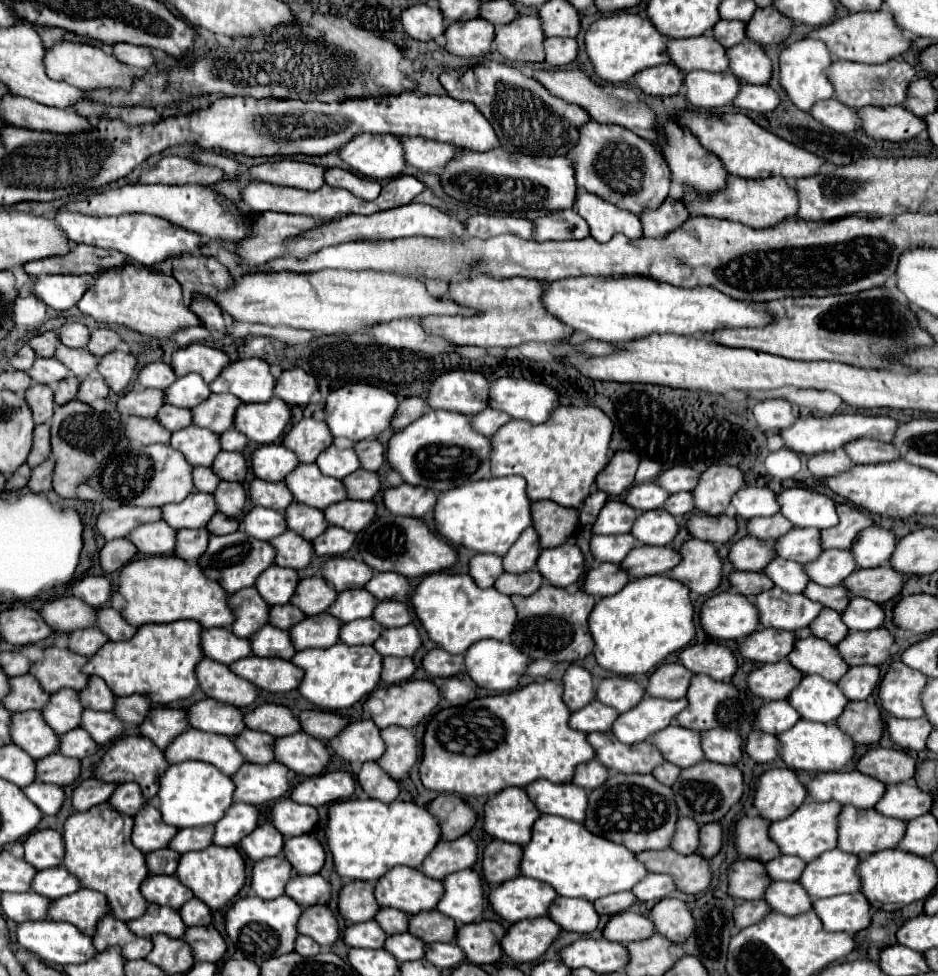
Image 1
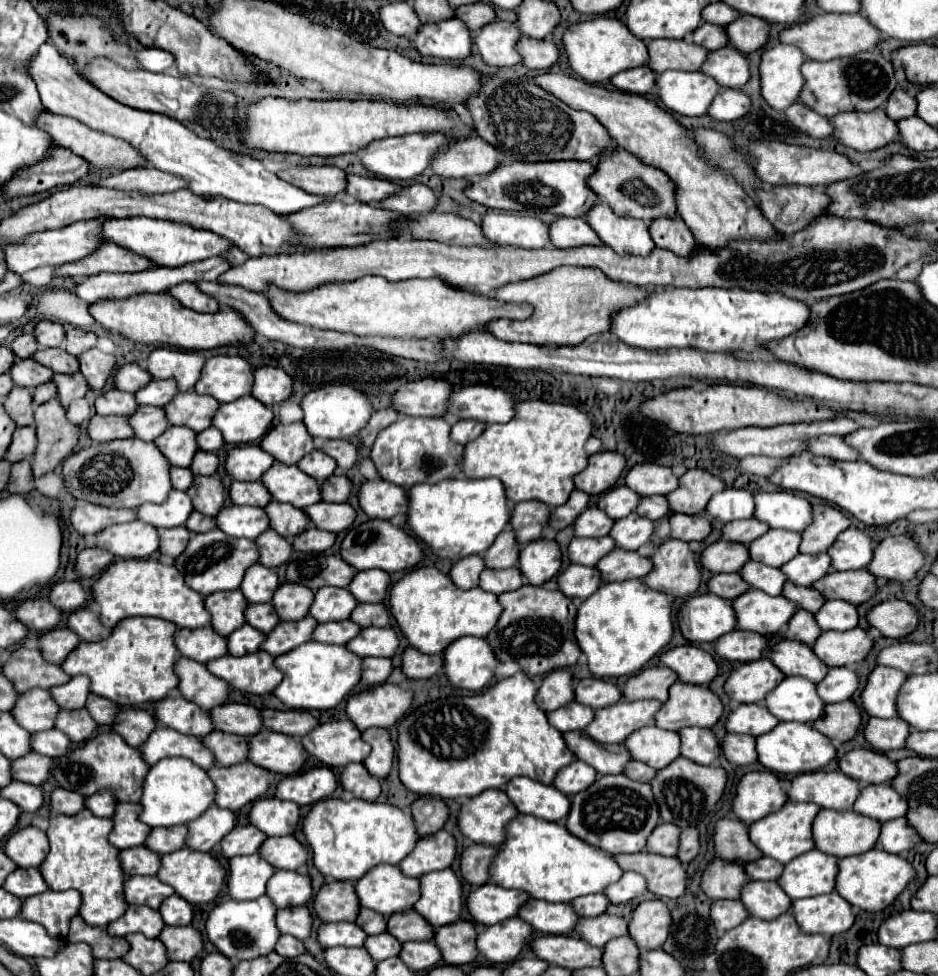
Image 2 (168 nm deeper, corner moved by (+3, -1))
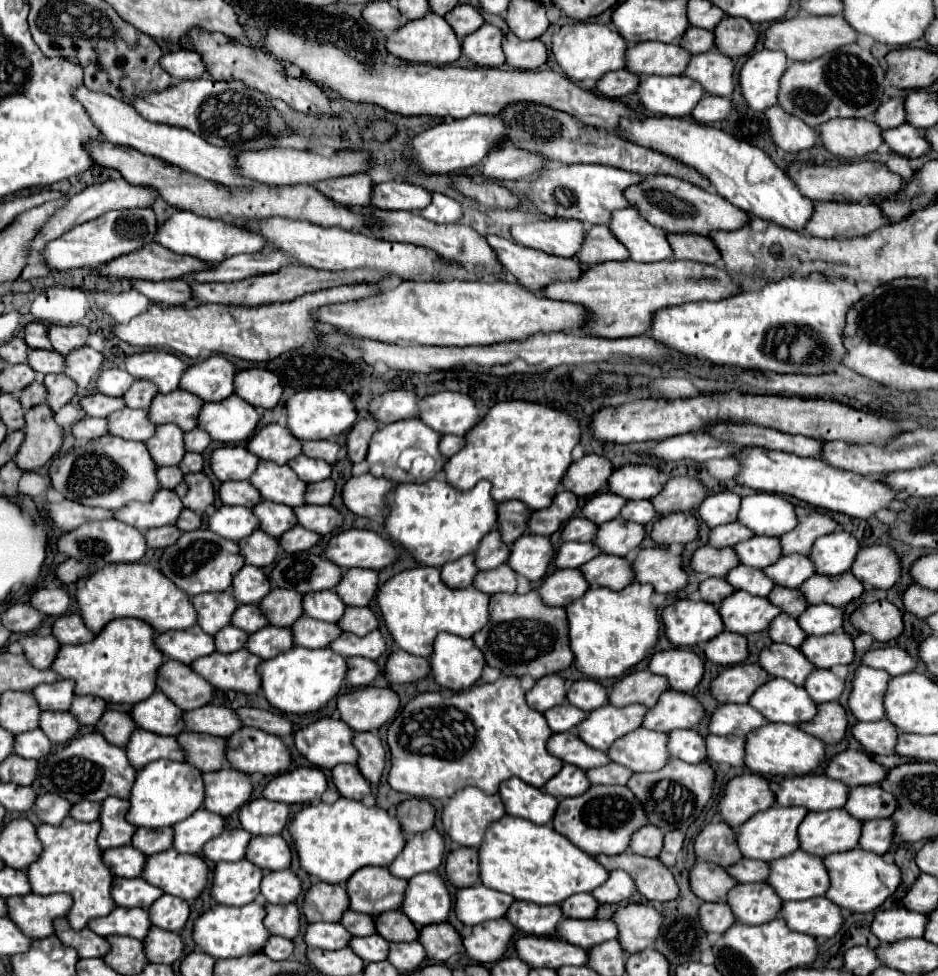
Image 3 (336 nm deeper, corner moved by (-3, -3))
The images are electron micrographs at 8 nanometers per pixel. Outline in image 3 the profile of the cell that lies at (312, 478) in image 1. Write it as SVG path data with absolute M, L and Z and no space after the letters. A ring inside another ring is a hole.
M261 460L257 470L251 474L249 482L259 490L263 500L287 504L287 506L301 506L305 504L303 494L305 494L305 482L297 478L289 466L279 466L273 462Z

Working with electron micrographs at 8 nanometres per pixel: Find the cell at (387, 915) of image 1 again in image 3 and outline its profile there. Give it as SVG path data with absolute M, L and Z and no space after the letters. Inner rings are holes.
M347 910L345 916L341 918L341 924L343 924L353 936L371 936L371 934L375 934L373 916L367 916L367 914L359 914L359 912Z

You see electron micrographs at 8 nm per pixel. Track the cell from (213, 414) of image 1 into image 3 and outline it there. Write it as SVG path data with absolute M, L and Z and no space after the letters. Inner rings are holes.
M173 390L173 394L157 394L147 414L153 424L173 422L181 430L193 430L197 426L197 416L203 400L187 390Z

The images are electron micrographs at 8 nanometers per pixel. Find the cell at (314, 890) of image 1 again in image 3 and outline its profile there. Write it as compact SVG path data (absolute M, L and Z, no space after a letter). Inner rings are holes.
M291 870L271 872L261 880L261 894L271 904L289 904L301 894L301 882Z

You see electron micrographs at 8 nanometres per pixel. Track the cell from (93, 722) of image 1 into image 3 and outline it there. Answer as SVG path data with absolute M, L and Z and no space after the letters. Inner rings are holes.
M41 712L41 730L53 744L65 744L79 732L79 722L69 712Z

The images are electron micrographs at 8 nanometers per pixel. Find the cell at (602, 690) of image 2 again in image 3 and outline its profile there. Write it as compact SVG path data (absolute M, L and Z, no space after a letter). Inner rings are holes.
M589 678L577 680L571 684L569 692L567 692L567 702L583 712L591 712L603 704L607 704L607 690Z

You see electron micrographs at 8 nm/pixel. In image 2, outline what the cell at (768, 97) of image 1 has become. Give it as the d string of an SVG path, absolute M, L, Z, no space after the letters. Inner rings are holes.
M721 88L713 104L709 106L709 116L713 116L715 120L731 122L745 116L751 110L751 106L751 98L743 90Z

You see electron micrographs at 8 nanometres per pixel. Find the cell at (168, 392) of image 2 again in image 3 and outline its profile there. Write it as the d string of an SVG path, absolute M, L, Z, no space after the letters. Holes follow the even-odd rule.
M135 380L133 386L127 390L127 394L123 394L123 400L129 408L141 408L147 410L147 406L151 404L153 396L157 394L157 386L147 382L147 380Z

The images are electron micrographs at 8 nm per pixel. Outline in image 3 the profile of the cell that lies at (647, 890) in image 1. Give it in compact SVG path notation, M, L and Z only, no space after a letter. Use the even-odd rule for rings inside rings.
M613 870L609 872L609 878L605 884L601 884L597 890L591 892L591 896L599 904L619 904L621 900L627 900L635 892L635 884L625 874L625 870Z

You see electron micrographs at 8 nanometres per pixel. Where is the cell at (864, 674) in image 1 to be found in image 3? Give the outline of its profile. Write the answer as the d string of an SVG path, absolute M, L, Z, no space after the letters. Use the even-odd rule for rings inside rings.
M813 670L807 676L803 688L813 698L815 704L823 704L823 702L837 700L845 688L845 682L837 678L831 670Z

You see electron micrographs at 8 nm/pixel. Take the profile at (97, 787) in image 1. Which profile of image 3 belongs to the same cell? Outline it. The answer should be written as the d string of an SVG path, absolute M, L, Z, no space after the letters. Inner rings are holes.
M43 794L43 796L37 796L37 802L35 802L35 814L41 822L45 824L61 824L65 816L69 816L69 810L71 810L71 804L57 796L57 794Z

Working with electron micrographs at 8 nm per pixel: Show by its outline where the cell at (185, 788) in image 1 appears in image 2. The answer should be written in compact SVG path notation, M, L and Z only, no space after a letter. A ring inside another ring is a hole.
M167 758L159 760L159 764L151 766L145 782L143 782L143 812L141 820L151 828L159 826L179 826L197 820L209 806L215 802L215 784L203 768L183 758Z

